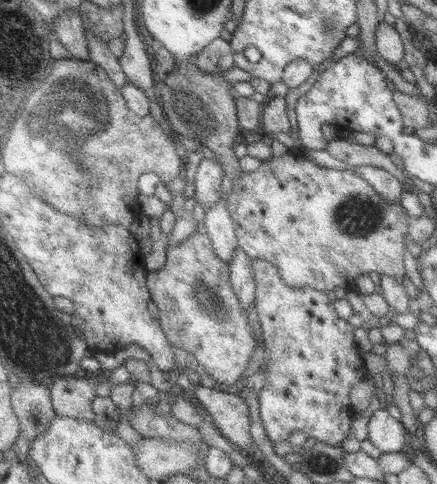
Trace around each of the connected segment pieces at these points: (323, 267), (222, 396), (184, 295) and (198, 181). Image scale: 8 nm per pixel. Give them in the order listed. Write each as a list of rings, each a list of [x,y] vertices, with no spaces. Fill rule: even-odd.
[[[283,154],[269,157],[252,172],[239,171],[226,194],[226,207],[236,236],[236,249],[249,259],[269,263],[289,287],[309,288],[322,293],[334,288],[352,289],[355,278],[375,272],[404,277],[403,245],[407,216],[402,206],[385,202],[363,177],[351,169],[335,170],[314,165],[303,156]]]
[[[200,384],[193,387],[195,398],[211,416],[213,425],[220,435],[234,448],[248,450],[252,440],[247,431],[249,413],[243,399],[212,388],[204,388]]]
[[[195,231],[183,239],[177,246],[165,246],[165,264],[161,270],[146,274],[146,288],[150,300],[158,311],[158,326],[169,344],[177,349],[186,350],[198,361],[207,376],[218,384],[237,384],[247,368],[247,363],[256,341],[253,331],[247,324],[247,314],[237,303],[237,297],[229,287],[228,267],[213,253],[207,234]]]
[[[201,159],[194,176],[194,201],[205,211],[218,201],[220,180],[224,172],[221,165],[213,159]]]

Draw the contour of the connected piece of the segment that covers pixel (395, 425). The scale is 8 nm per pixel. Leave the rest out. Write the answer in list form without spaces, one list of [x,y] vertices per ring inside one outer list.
[[[384,404],[369,417],[367,440],[381,453],[399,452],[405,444],[405,430],[400,421],[385,412]]]

